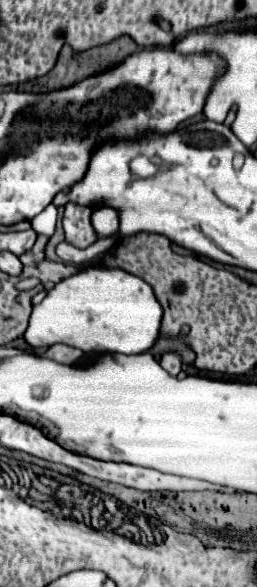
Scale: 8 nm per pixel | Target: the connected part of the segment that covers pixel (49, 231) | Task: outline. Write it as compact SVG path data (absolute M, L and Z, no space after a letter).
M49 204L41 214L37 214L33 220L31 220L31 226L37 234L45 234L45 236L53 236L53 232L56 229L58 210Z

